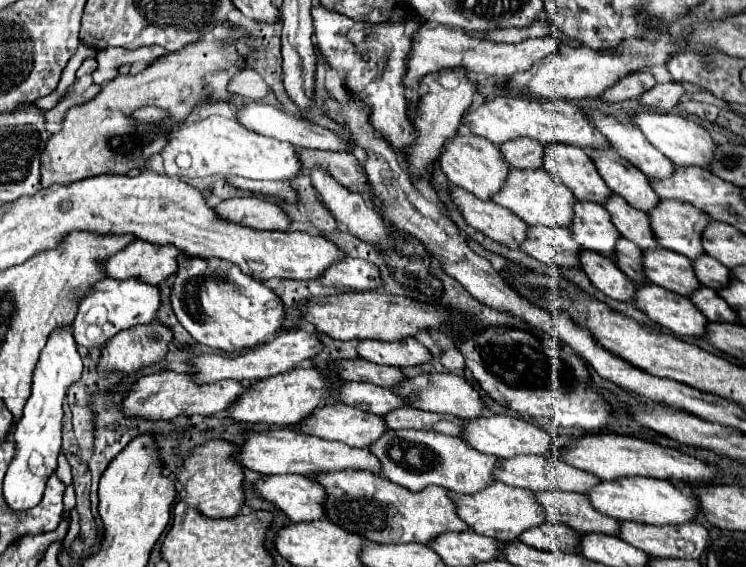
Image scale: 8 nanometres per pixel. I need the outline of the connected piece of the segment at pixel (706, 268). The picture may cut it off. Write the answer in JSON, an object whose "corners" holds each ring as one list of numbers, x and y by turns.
{"corners":[[701,255,699,259,693,259,691,265,697,281,705,287,713,287,715,291,719,291,729,283,729,269,709,255]]}

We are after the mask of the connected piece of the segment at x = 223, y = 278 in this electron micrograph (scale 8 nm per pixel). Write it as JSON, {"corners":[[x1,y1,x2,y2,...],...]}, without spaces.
{"corners":[[179,255,177,263,179,269,173,281,171,307,179,323,197,343,225,353,239,353,265,343,269,335,281,329,281,321,285,317,281,299,261,281,245,275,235,263,189,255]]}

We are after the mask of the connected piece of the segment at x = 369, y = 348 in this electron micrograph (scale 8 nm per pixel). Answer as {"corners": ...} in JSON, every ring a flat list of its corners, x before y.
{"corners":[[413,337,387,343,387,341,359,341,357,353,361,359,379,363,379,365,391,365,391,367,407,367,407,365,423,365,431,359,431,353]]}

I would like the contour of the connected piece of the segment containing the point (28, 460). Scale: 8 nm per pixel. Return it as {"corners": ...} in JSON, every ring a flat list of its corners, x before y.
{"corners":[[69,327,57,329,53,337,49,337,37,369,33,373,33,391,29,401,25,403,23,417,13,429,15,441,15,457,5,473,3,481,3,497,5,503,15,511,23,513,43,499,47,479,57,471,57,457,61,453,61,419,63,419,63,399,67,387,79,381,83,371,81,357,77,353,77,343,69,333]]}

